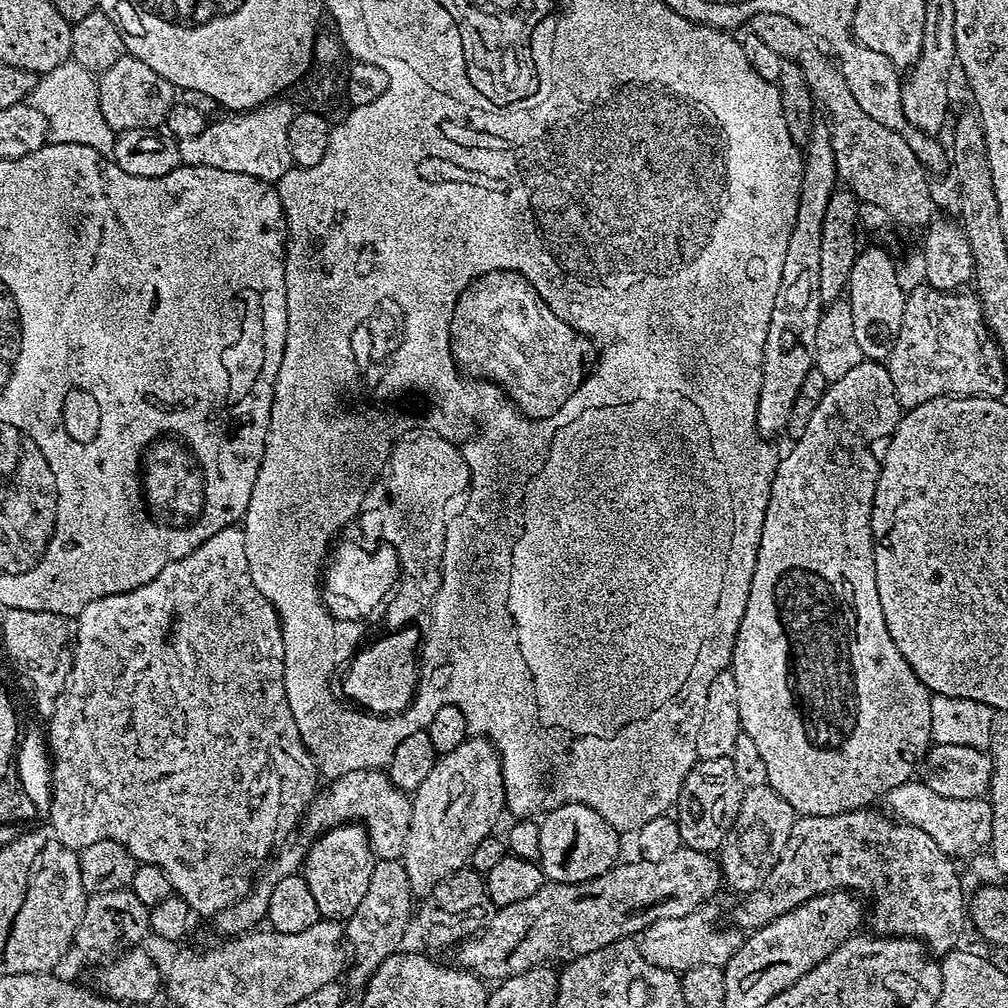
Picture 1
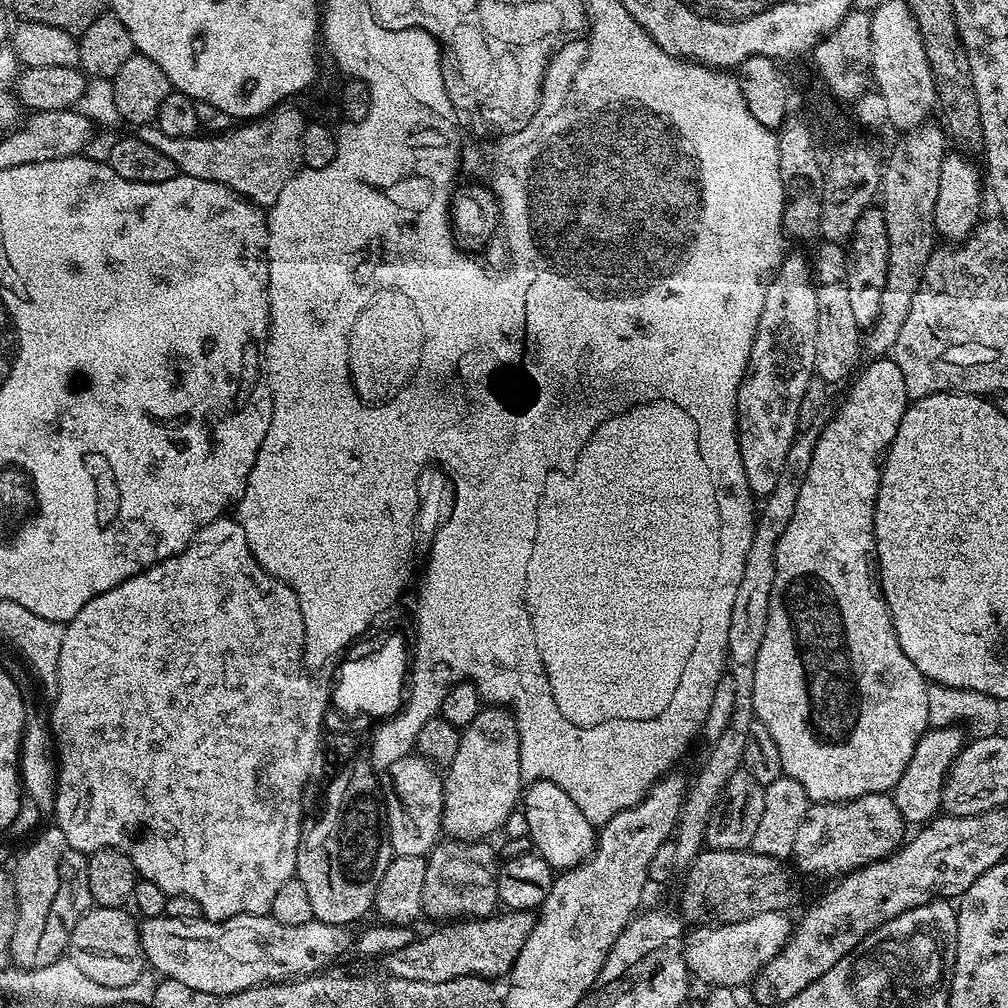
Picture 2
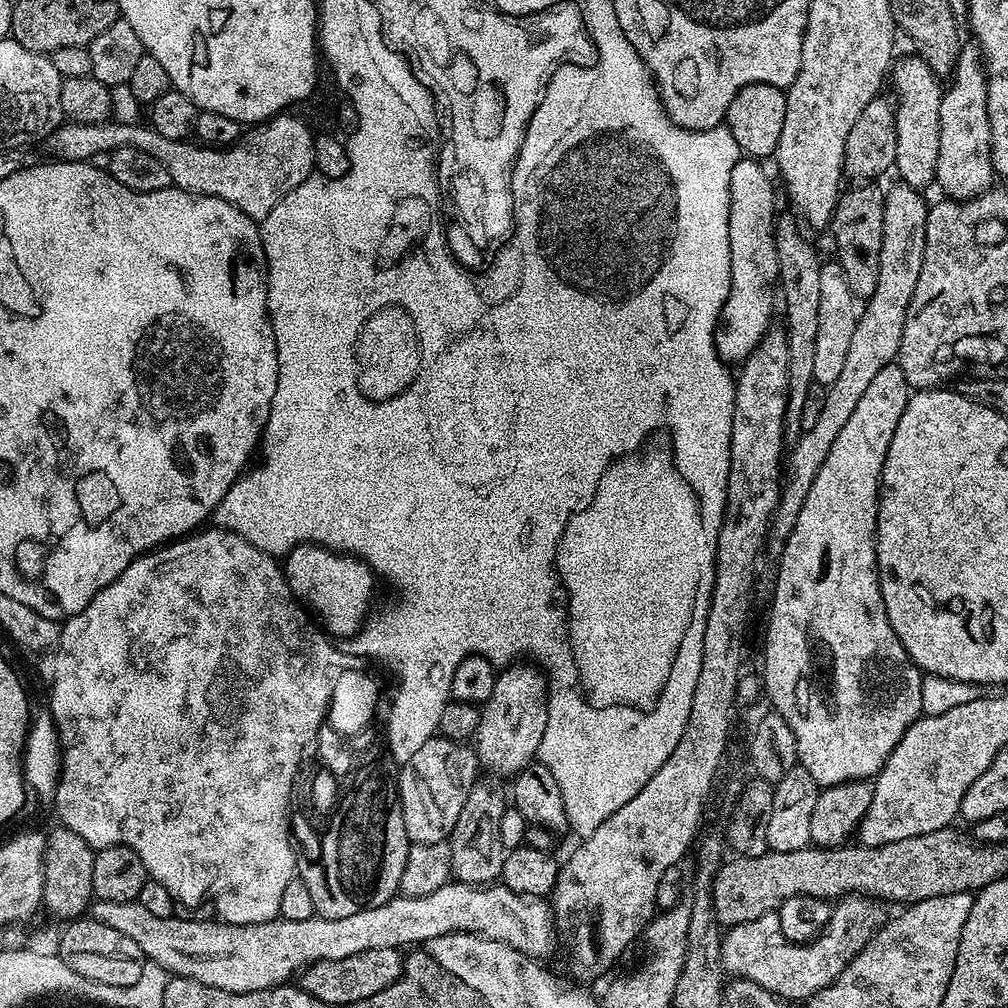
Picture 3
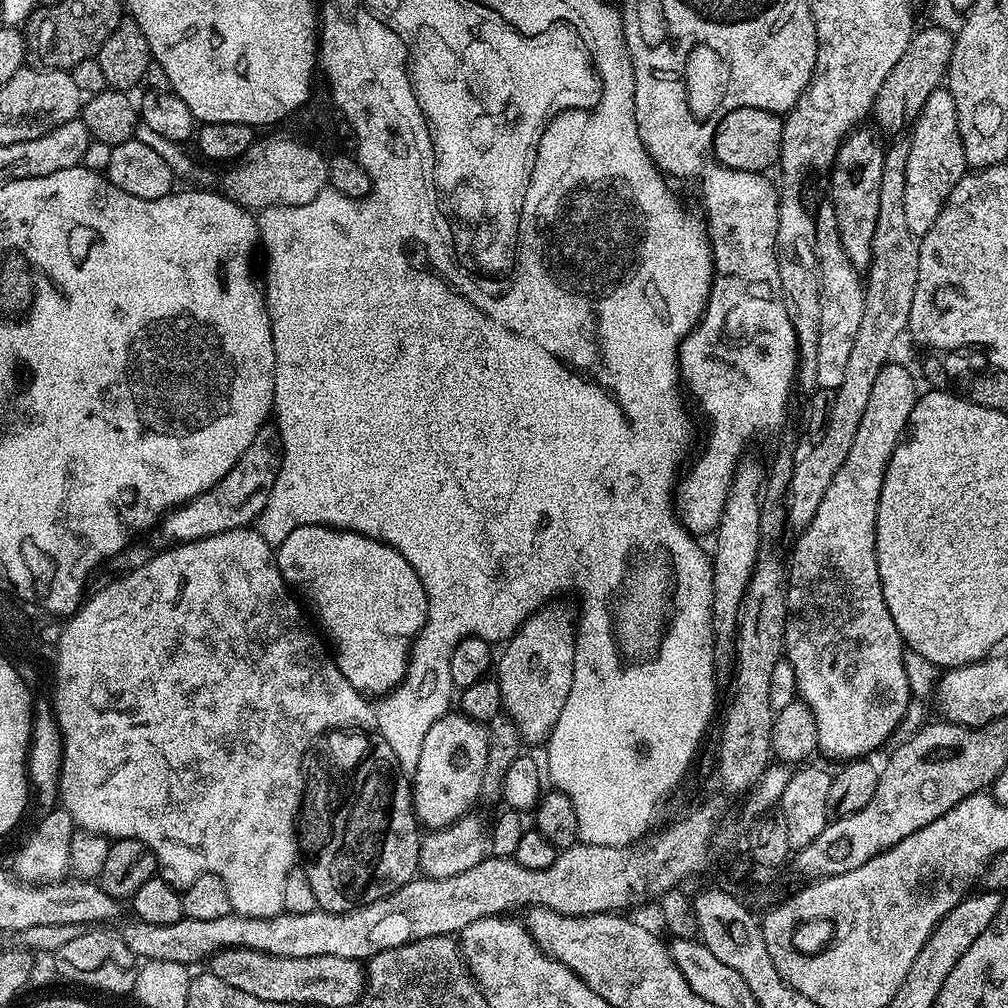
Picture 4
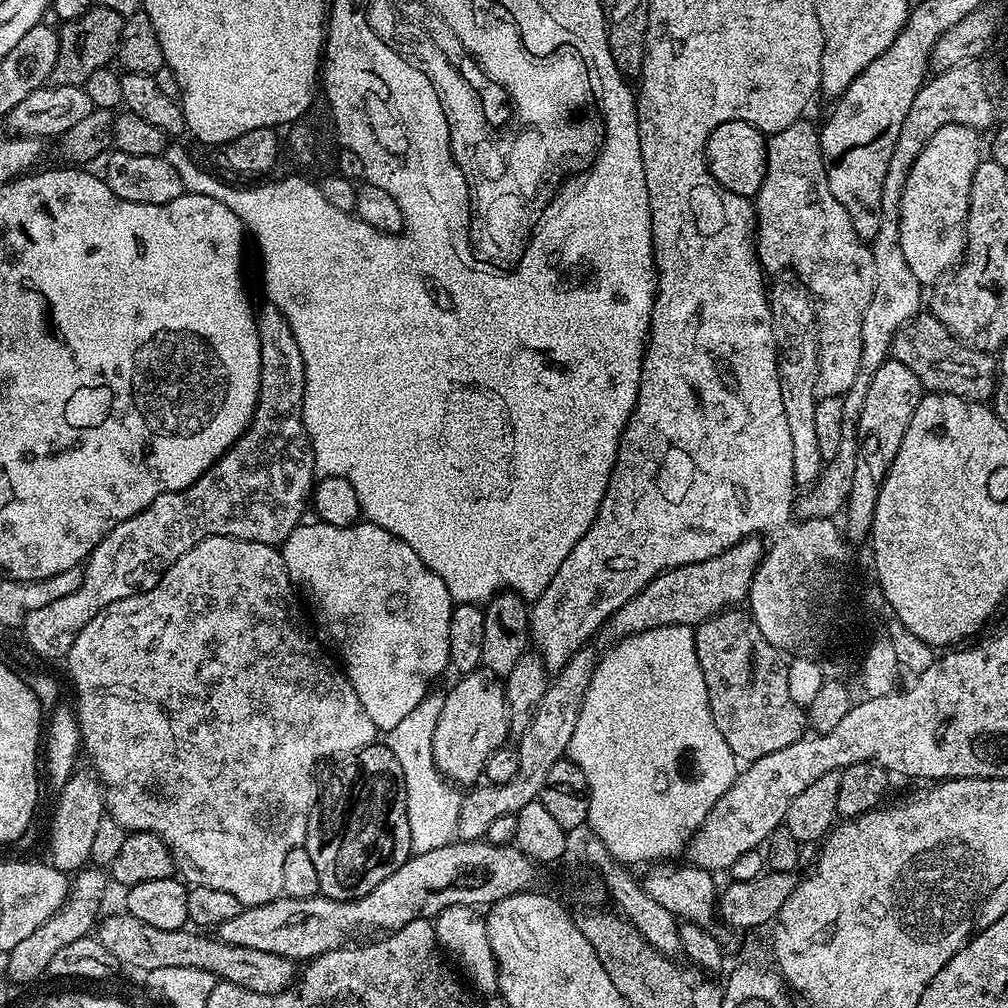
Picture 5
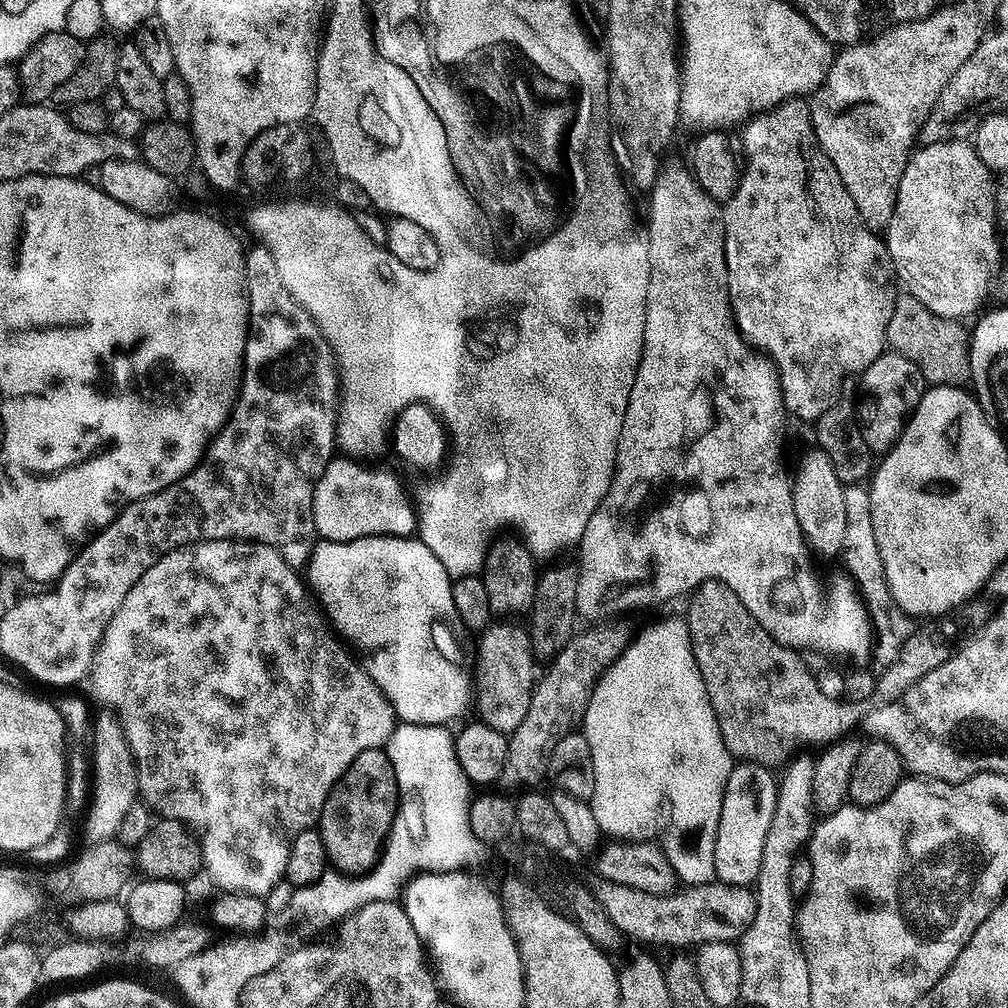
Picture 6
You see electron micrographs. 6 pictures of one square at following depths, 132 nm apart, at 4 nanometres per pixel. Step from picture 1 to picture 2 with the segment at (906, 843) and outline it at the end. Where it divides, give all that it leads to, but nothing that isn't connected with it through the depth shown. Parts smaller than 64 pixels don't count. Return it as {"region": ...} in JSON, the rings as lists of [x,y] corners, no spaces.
{"region":[[[886,792],[862,794],[853,800],[839,800],[829,804],[816,802],[809,807],[808,813],[802,818],[798,826],[798,834],[794,834],[791,859],[796,860],[795,871],[797,873],[800,871],[808,876],[843,878],[849,872],[864,868],[876,860],[883,860],[885,856],[891,856],[905,843],[904,828],[906,829],[906,821],[902,818],[895,799]]]}

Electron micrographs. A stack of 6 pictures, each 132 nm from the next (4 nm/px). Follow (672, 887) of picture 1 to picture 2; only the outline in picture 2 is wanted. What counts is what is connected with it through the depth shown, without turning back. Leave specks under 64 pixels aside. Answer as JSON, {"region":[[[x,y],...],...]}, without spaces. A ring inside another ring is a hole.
{"region":[[[714,848],[700,852],[689,864],[692,865],[684,876],[678,912],[685,921],[693,920],[693,925],[733,924],[758,914],[784,912],[796,900],[793,873],[788,873],[775,856],[763,856],[751,850],[735,852]],[[504,910],[499,914],[483,918],[470,918],[465,922],[448,922],[437,927],[440,928],[437,932],[432,932],[429,936],[421,935],[410,945],[385,955],[382,960],[383,971],[394,978],[406,978],[410,982],[450,982],[459,976],[507,977],[511,973],[522,946],[526,946],[526,938],[530,938],[530,930],[535,924],[536,916],[531,911],[515,910]]]}

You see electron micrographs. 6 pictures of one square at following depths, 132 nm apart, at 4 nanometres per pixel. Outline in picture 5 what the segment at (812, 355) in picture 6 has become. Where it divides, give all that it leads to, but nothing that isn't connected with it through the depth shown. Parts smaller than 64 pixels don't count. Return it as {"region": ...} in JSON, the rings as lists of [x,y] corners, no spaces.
{"region":[[[808,118],[796,120],[786,130],[771,133],[767,137],[768,165],[760,191],[754,197],[756,210],[756,259],[765,273],[780,274],[784,264],[796,264],[795,275],[806,285],[818,301],[818,382],[816,395],[843,397],[860,373],[862,358],[862,318],[866,306],[870,306],[870,294],[874,294],[874,258],[872,249],[858,234],[850,222],[850,214],[842,210],[838,198],[830,194],[830,182],[826,178],[824,159],[820,153],[820,133],[817,125]]]}

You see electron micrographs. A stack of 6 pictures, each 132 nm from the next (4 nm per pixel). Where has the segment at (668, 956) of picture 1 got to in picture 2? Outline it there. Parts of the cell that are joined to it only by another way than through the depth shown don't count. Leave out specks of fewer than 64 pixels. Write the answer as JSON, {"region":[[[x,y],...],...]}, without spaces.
{"region":[[[767,912],[733,924],[693,927],[684,937],[684,957],[689,973],[712,988],[740,990],[743,984],[751,985],[792,935],[794,924],[786,917],[784,912]]]}

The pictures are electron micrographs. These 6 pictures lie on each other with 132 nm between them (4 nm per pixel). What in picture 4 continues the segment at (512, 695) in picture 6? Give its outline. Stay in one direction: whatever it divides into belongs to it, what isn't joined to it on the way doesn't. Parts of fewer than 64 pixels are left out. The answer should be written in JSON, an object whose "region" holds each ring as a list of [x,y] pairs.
{"region":[[[449,711],[447,716],[438,718],[434,726],[422,741],[422,755],[418,757],[416,771],[411,773],[412,806],[416,810],[417,821],[425,829],[445,828],[455,822],[459,816],[465,815],[472,803],[480,800],[482,774],[486,770],[486,750],[488,749],[488,730],[485,725],[474,722],[470,717],[459,711]]]}

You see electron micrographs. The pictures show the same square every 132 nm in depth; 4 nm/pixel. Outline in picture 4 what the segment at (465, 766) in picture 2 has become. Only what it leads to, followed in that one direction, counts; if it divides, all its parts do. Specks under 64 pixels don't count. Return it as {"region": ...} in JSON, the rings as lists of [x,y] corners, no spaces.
{"region":[[[549,602],[536,613],[526,618],[521,628],[499,649],[498,659],[494,664],[494,679],[502,690],[503,711],[512,719],[520,731],[521,741],[532,744],[547,741],[554,730],[558,718],[562,718],[562,706],[570,698],[570,686],[574,686],[574,654],[576,653],[576,626],[572,612],[564,602]]]}

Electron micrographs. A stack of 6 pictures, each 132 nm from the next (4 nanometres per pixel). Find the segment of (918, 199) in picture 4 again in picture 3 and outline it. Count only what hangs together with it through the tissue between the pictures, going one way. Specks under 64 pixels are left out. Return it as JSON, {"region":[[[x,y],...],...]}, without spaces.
{"region":[[[909,54],[905,60],[897,59],[890,69],[890,84],[896,87],[896,96],[894,95],[894,104],[896,110],[896,137],[898,138],[898,150],[896,151],[896,163],[894,165],[895,171],[900,171],[899,179],[903,183],[908,184],[912,188],[921,190],[927,189],[927,184],[931,185],[936,179],[936,167],[938,166],[938,130],[940,129],[940,98],[942,95],[941,81],[930,70],[930,66],[926,66],[926,62],[921,56]]]}

